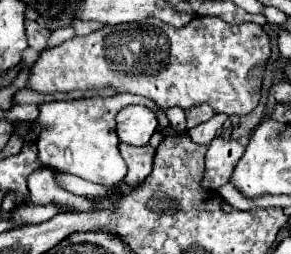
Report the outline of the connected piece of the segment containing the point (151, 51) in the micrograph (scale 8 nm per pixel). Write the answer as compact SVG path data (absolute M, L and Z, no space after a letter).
M197 16L189 26L173 28L157 18L129 22L123 26L107 26L89 36L77 36L63 42L57 48L45 50L37 64L31 68L29 84L39 92L73 92L73 90L91 90L91 88L115 88L117 92L131 92L145 98L151 98L161 108L191 108L195 104L209 104L217 114L249 114L257 102L263 80L251 78L255 66L267 66L271 56L271 40L263 26L259 24L227 24L215 16Z

